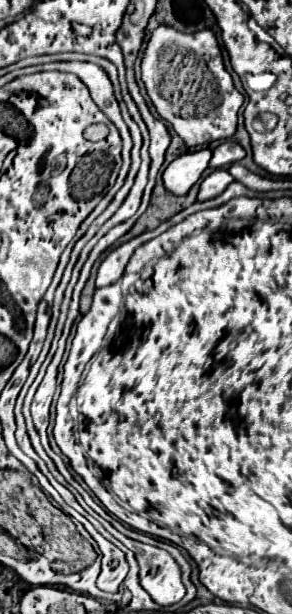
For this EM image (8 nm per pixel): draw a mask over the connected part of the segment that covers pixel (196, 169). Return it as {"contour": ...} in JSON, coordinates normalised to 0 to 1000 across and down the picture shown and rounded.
{"contour":[[[709,241],[620,251],[558,277],[558,287],[551,287],[558,303],[599,319],[640,316],[647,306],[688,290],[695,277],[709,274],[716,257],[723,257],[723,244]]]}

